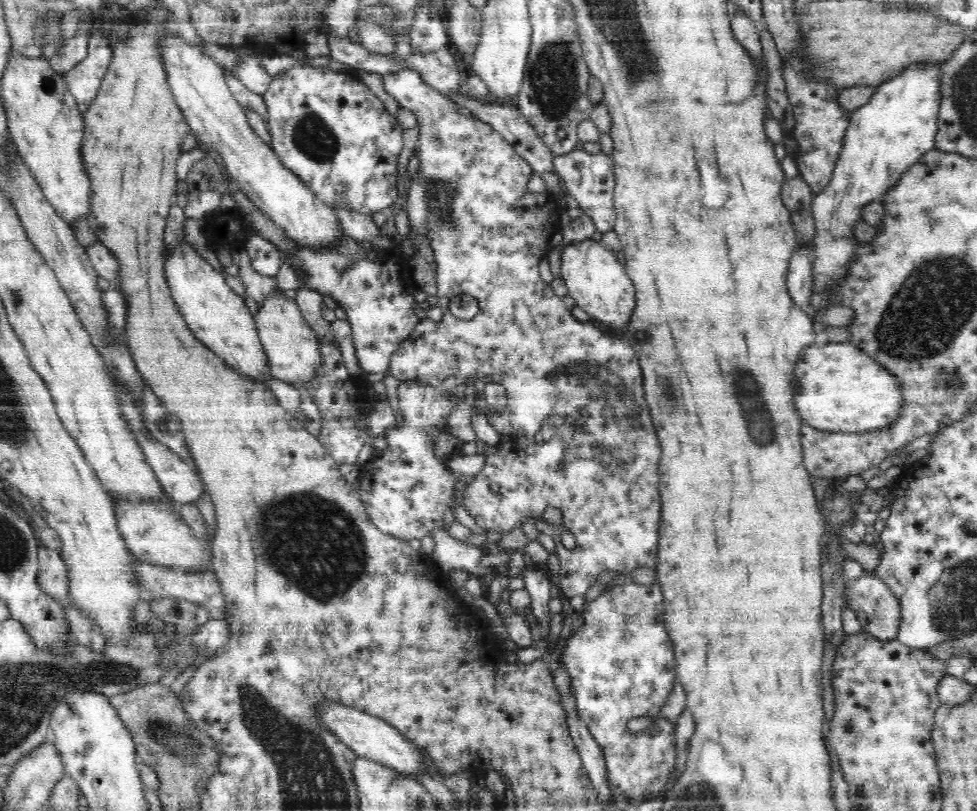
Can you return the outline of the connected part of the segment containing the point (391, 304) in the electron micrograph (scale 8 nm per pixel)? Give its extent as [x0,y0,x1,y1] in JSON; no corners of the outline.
[290,233,421,378]

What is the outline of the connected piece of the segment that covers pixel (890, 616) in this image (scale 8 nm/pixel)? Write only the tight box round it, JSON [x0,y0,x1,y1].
[849,574,901,641]

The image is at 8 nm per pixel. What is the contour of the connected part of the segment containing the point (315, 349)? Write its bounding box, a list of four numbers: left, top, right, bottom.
[253,289,320,382]

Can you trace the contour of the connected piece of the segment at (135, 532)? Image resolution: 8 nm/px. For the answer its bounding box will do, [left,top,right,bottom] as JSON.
[115,500,213,571]

